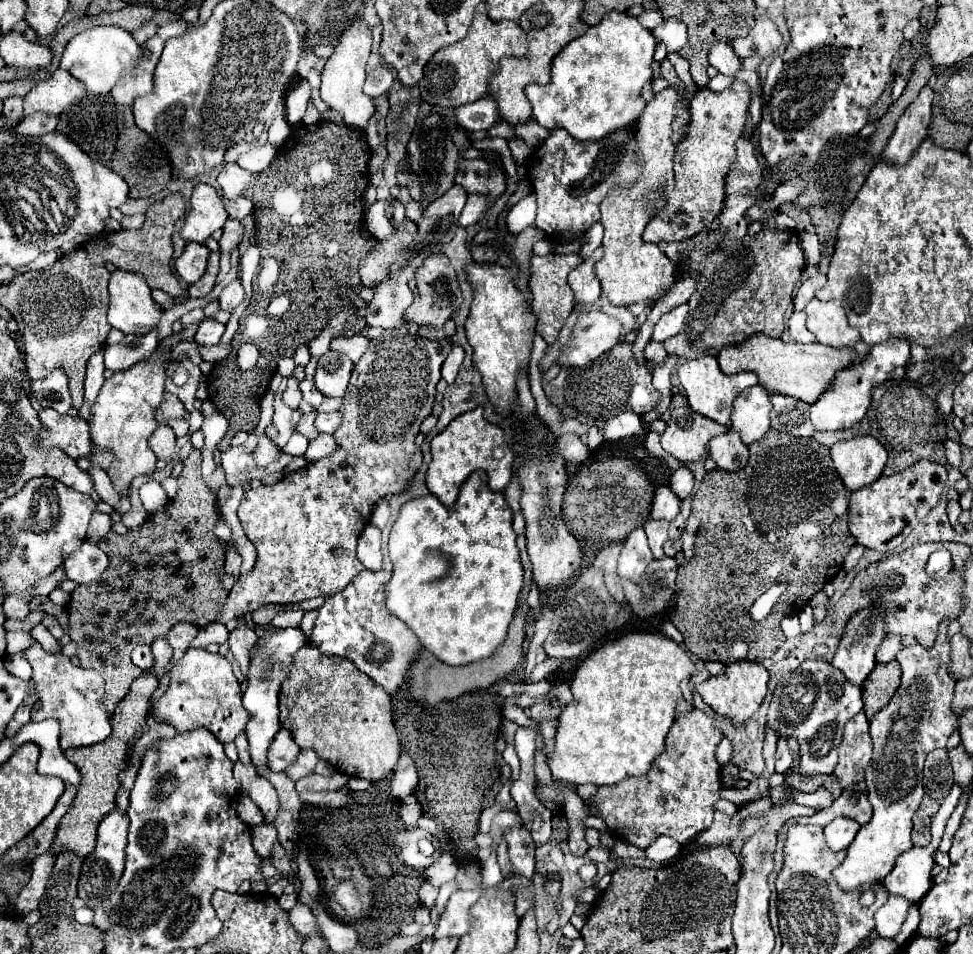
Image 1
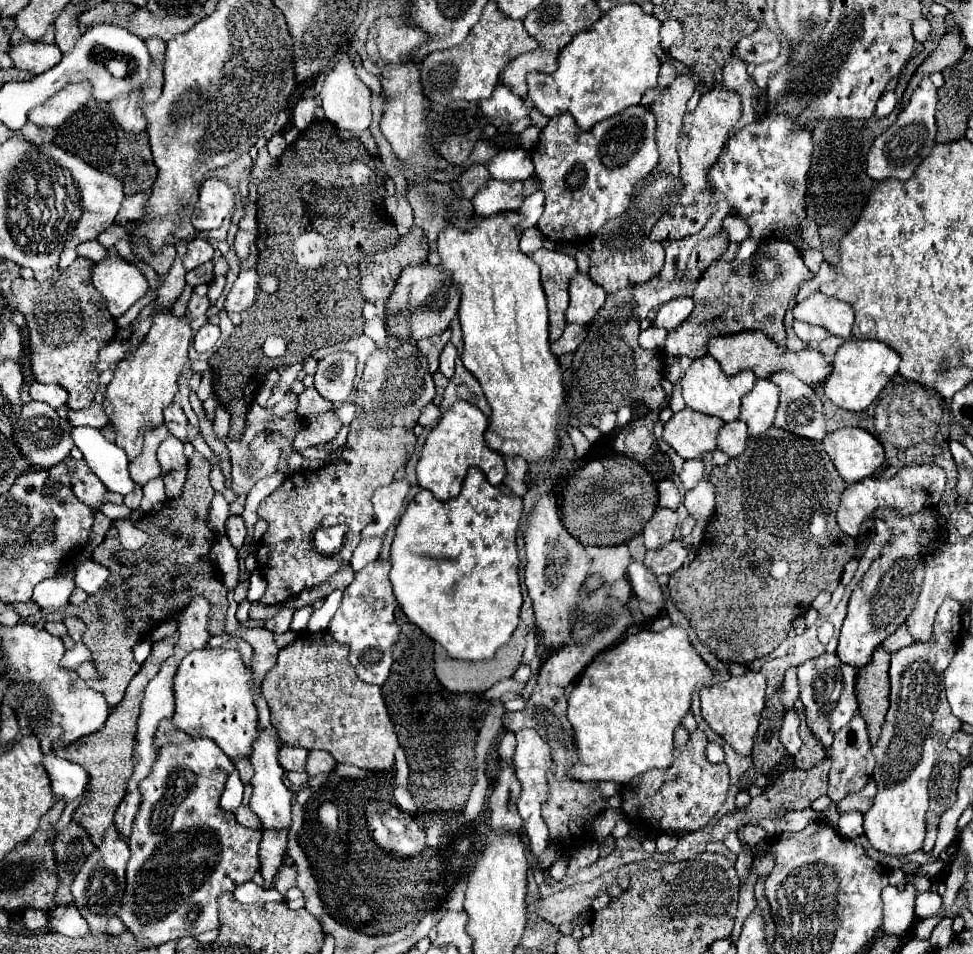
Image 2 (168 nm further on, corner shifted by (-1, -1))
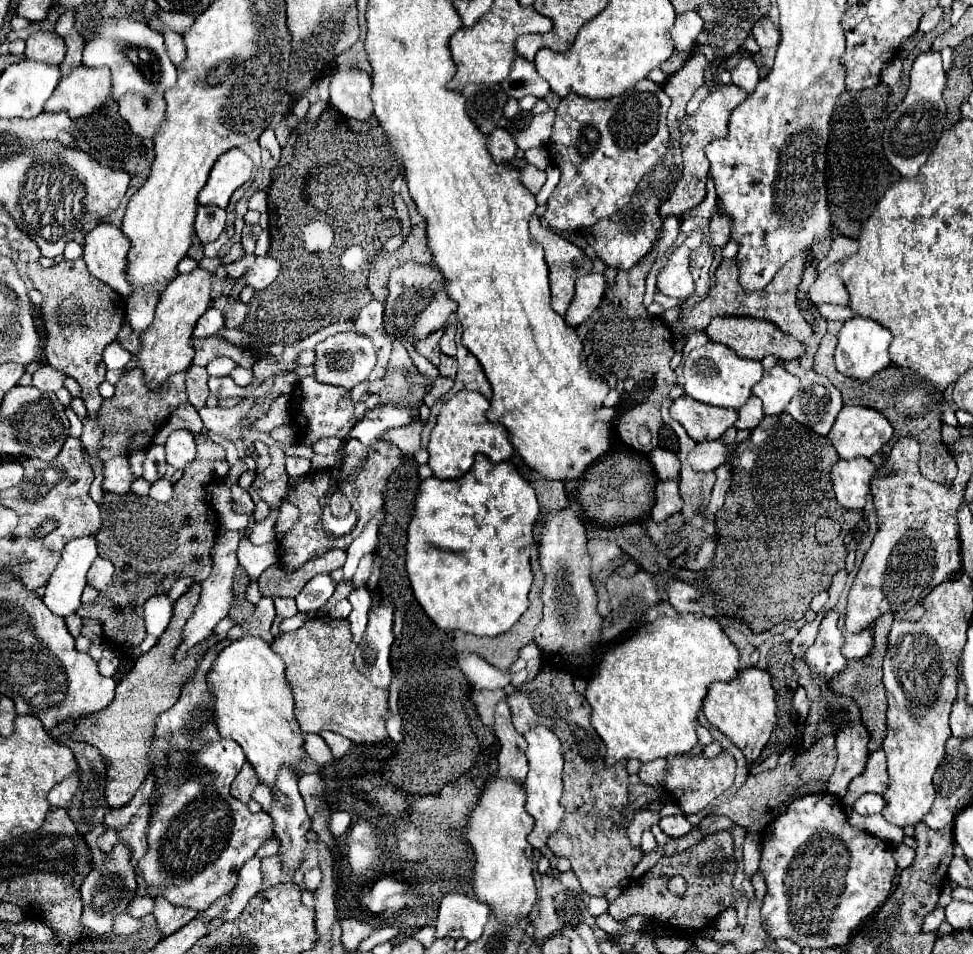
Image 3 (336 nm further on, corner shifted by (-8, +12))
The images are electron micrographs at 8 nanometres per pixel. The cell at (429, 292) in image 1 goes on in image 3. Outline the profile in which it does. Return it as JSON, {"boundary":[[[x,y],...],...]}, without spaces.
{"boundary":[[[403,263],[395,267],[389,275],[389,297],[385,301],[385,331],[395,341],[397,337],[421,341],[427,335],[445,327],[451,313],[455,313],[457,303],[447,297],[443,275],[431,265]]]}

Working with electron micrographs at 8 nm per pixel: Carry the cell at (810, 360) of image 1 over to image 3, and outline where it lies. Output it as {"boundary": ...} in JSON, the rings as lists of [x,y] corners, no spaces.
{"boundary":[[[715,317],[707,329],[705,329],[707,337],[715,343],[723,343],[727,347],[731,347],[739,357],[745,357],[745,359],[757,359],[761,361],[763,357],[767,355],[773,355],[777,359],[783,359],[783,361],[789,361],[789,359],[797,359],[805,353],[803,345],[793,339],[791,335],[785,335],[781,333],[771,321],[765,321],[765,319],[749,319],[749,317]]]}

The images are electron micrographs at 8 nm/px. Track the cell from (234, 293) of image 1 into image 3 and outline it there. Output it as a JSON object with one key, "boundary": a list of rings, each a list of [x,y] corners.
{"boundary":[[[265,255],[265,257],[255,259],[255,263],[247,269],[241,281],[259,291],[259,289],[269,287],[277,279],[277,275],[279,275],[279,261]]]}

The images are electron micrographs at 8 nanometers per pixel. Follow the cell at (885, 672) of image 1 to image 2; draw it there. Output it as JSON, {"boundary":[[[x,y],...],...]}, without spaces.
{"boundary":[[[878,646],[870,664],[858,670],[856,678],[856,698],[860,706],[860,716],[864,716],[868,726],[870,744],[876,744],[880,736],[880,728],[888,710],[888,696],[890,696],[890,654]]]}

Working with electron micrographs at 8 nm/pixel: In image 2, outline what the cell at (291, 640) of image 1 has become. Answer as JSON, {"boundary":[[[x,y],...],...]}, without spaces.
{"boundary":[[[262,726],[258,728],[258,738],[254,742],[250,762],[252,762],[252,768],[254,768],[254,778],[250,782],[252,788],[254,788],[254,794],[250,798],[250,808],[258,814],[264,828],[290,828],[290,798],[292,798],[292,792],[282,782],[284,770],[278,764],[278,740],[270,730],[266,730]]]}

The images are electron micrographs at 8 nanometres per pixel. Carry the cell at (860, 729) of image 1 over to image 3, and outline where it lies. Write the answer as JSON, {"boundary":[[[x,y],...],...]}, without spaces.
{"boundary":[[[853,723],[837,735],[837,767],[829,777],[827,791],[835,797],[843,797],[847,793],[847,785],[853,777],[865,771],[869,749],[867,749],[869,733],[861,723]]]}

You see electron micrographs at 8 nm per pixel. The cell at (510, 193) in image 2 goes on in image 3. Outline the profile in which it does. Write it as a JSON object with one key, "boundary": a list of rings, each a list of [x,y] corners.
{"boundary":[[[527,165],[523,171],[521,171],[521,183],[533,193],[533,195],[537,195],[539,191],[541,191],[541,187],[543,187],[543,183],[545,183],[545,171],[541,171],[541,169],[537,169],[535,165]]]}

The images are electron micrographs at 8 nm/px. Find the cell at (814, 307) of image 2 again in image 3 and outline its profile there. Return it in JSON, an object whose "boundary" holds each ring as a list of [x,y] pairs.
{"boundary":[[[841,263],[829,265],[823,273],[817,275],[815,283],[809,287],[809,299],[811,299],[815,305],[825,305],[825,303],[847,305],[847,303],[849,303],[847,289],[845,289],[841,277],[837,275],[839,265],[841,265]]]}

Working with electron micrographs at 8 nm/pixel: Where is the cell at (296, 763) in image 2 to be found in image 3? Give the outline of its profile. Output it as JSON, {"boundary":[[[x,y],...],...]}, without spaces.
{"boundary":[[[309,733],[305,735],[305,751],[307,755],[317,763],[317,765],[327,765],[333,761],[333,755],[329,751],[329,747],[325,745],[325,741],[315,735],[315,733]]]}

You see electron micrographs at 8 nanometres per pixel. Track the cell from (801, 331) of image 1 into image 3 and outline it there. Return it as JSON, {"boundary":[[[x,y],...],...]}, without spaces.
{"boundary":[[[821,305],[819,313],[823,319],[829,319],[829,321],[847,321],[855,315],[851,307],[841,307],[841,305]]]}

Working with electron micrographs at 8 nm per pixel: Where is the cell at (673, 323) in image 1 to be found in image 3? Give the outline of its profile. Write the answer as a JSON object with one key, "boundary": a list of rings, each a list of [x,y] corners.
{"boundary":[[[683,245],[671,251],[665,267],[657,275],[657,289],[663,295],[677,299],[687,299],[689,295],[693,295],[695,285],[689,273],[689,247]]]}

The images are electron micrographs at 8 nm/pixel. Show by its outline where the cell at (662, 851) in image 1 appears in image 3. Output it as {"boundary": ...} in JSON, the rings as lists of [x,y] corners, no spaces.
{"boundary":[[[673,815],[661,817],[659,827],[663,829],[663,833],[667,833],[671,837],[683,837],[683,835],[687,835],[693,829],[691,823],[687,821],[687,817],[683,817],[683,815],[677,815],[677,817],[673,817]]]}

